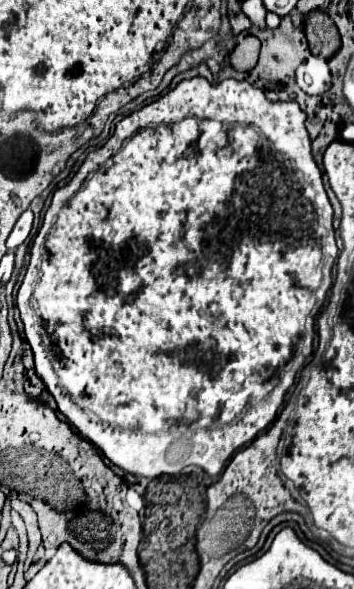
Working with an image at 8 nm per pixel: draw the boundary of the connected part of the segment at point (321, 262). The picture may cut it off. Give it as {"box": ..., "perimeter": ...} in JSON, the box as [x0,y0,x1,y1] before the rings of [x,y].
{"box":[16,76,338,478],"perimeter":[[[202,76],[186,78],[178,82],[172,90],[168,90],[164,96],[160,96],[158,100],[146,104],[138,112],[132,112],[130,116],[120,120],[116,124],[114,136],[104,146],[89,153],[85,161],[80,164],[74,178],[54,192],[52,204],[44,215],[34,244],[30,246],[30,264],[26,268],[22,286],[18,290],[16,306],[20,310],[20,318],[24,324],[24,336],[34,354],[36,374],[46,384],[48,392],[54,396],[58,410],[76,426],[76,430],[82,436],[86,436],[92,444],[96,444],[112,460],[112,464],[116,464],[124,472],[156,478],[162,472],[164,474],[180,472],[178,464],[186,466],[186,464],[200,462],[200,468],[206,470],[208,474],[212,476],[220,474],[226,462],[236,454],[236,450],[248,444],[248,440],[254,440],[264,428],[268,428],[274,422],[280,406],[284,404],[284,396],[286,396],[284,392],[288,392],[288,388],[294,384],[295,374],[306,360],[304,352],[298,354],[304,328],[306,334],[314,338],[314,320],[322,310],[333,284],[331,270],[338,259],[338,246],[336,246],[334,226],[332,226],[334,210],[322,184],[322,172],[312,158],[310,136],[306,132],[304,122],[306,122],[306,112],[298,106],[298,102],[270,102],[264,96],[262,88],[252,86],[246,80],[240,82],[228,78],[218,84],[212,84]]]}

